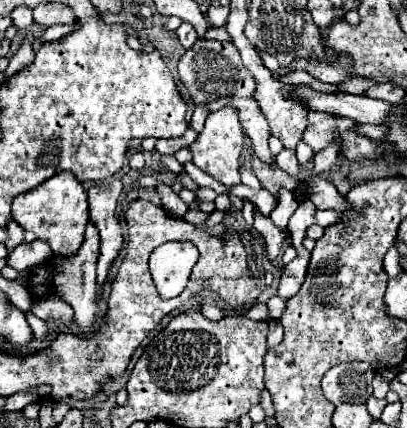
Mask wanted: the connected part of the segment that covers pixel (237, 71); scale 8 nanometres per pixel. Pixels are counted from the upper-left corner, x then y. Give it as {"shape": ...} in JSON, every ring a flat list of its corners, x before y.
{"shape":[[198,40,194,48,190,48,178,62,178,74,182,84,190,90,196,104,206,104,212,112,222,106,234,106,238,110,238,118,242,126,248,126,246,134,252,140,252,148,258,158,266,164,272,162,272,154,268,148,270,126,266,124,264,114,258,110,258,102,254,102,254,78,242,66,240,54,234,44,218,42,218,40]]}

